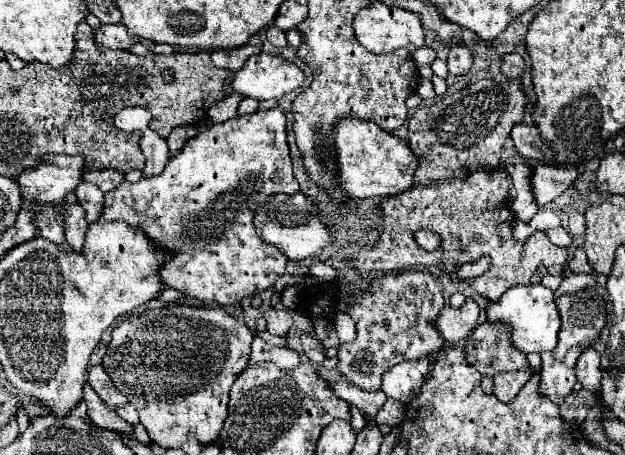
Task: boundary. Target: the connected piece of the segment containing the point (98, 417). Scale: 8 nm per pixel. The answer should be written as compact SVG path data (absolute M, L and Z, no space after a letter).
M86 385L84 387L84 403L88 405L88 415L90 419L104 429L112 429L112 431L122 431L132 435L132 427L130 423L126 423L124 419L118 417L118 413L114 409L110 409L106 403L102 403L102 399L96 395L96 391Z

